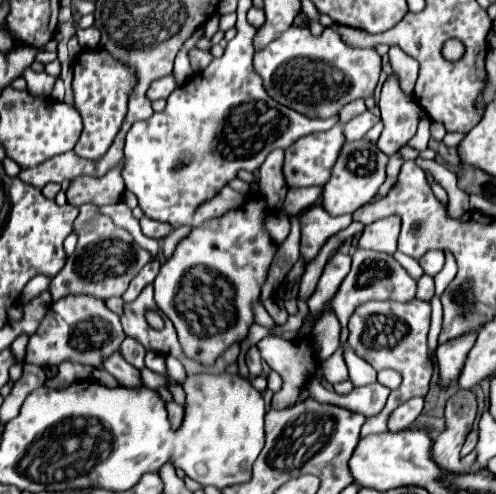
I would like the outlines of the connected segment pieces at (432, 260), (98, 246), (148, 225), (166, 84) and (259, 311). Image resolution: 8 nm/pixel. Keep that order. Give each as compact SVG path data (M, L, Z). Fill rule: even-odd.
M429 250L429 252L425 252L425 254L421 256L419 264L421 264L421 268L425 270L425 274L435 276L435 274L443 268L443 264L445 264L445 256L443 256L441 250Z
M95 204L79 206L79 216L73 222L73 232L79 236L75 252L67 258L67 264L61 272L51 280L49 290L55 294L55 302L69 294L89 294L101 300L111 296L121 296L129 282L137 276L137 272L151 260L149 252L145 252L129 232L115 226L109 216L101 214Z
M147 216L141 218L141 230L143 230L145 236L155 238L155 240L161 240L163 236L167 236L167 234L171 232L169 224L165 224L165 222L157 222L157 220L147 218Z
M173 76L159 78L159 80L155 80L155 82L149 86L147 98L157 98L157 100L159 100L159 98L167 98L175 88L177 88L177 84L175 84Z
M255 306L255 322L267 330L273 330L277 324L273 322L273 318L267 314L267 310L263 306Z

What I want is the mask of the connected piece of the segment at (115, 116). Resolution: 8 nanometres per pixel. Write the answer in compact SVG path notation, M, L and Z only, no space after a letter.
M103 48L83 50L73 64L73 72L75 72L73 84L71 84L73 100L75 100L77 112L83 118L83 132L79 142L75 144L75 154L81 158L97 160L107 152L115 134L121 128L121 122L127 112L127 98L135 84L135 74L127 64L115 60Z

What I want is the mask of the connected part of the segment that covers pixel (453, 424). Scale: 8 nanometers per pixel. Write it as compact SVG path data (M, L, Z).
M457 390L445 408L445 428L433 444L433 460L447 472L465 472L459 460L459 450L471 432L477 416L477 398L471 390Z

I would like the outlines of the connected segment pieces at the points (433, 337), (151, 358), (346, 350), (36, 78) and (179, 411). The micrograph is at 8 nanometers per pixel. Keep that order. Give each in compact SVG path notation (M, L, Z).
M435 295L431 301L431 321L430 321L430 329L428 333L428 349L429 356L433 358L435 354L435 350L438 346L438 337L441 333L441 324L443 318L443 307L440 301L440 298Z
M147 352L147 356L145 356L145 366L147 366L149 370L159 372L159 374L165 376L165 358L163 358L161 354L157 354L157 352Z
M343 344L343 360L345 360L345 364L347 364L349 380L353 382L353 386L373 384L373 382L377 380L375 368L371 368L363 358L359 358L347 344Z
M31 68L25 70L23 78L27 80L27 90L33 94L33 96L51 96L51 90L57 82L57 78L45 74L45 72L33 72Z
M169 402L169 404L167 404L167 412L169 412L169 422L171 422L171 426L177 430L177 428L179 428L179 424L183 422L185 410L183 410L179 404L175 404L175 402Z

